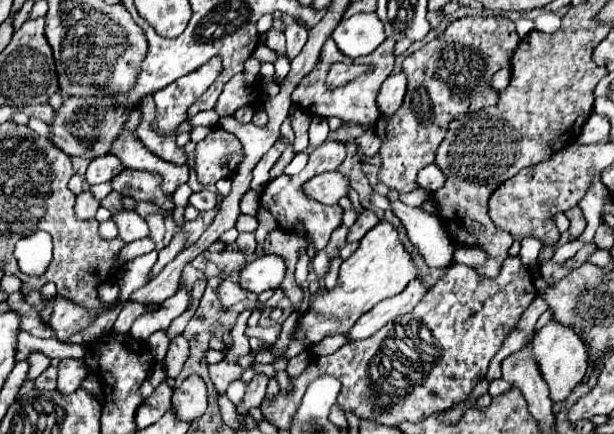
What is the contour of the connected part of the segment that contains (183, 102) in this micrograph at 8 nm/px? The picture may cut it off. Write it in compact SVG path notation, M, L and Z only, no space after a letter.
M220 58L208 60L196 72L182 76L162 92L154 94L156 104L156 120L154 128L160 134L174 134L174 130L186 120L186 110L194 104L194 100L208 90L208 86L220 74Z

